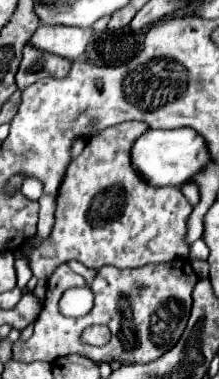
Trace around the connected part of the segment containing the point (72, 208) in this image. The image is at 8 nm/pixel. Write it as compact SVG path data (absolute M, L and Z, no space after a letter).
M119 123L119 125L113 125L105 131L101 131L101 135L95 135L83 149L83 153L79 157L75 157L65 173L65 179L59 187L59 193L57 193L57 209L55 209L55 225L51 229L51 235L47 239L41 239L39 235L31 237L23 247L23 255L29 259L29 267L33 271L33 275L38 280L47 280L55 271L55 267L59 263L65 263L65 261L79 261L83 263L85 267L93 267L93 269L99 269L103 265L113 265L113 267L143 267L143 265L149 265L149 263L167 263L167 261L173 261L173 259L187 259L189 257L189 245L185 241L185 235L187 235L187 219L193 211L193 207L187 203L185 197L181 197L181 189L179 187L151 187L147 185L131 167L129 163L129 151L131 151L131 145L135 143L137 137L141 137L149 127L145 127L145 123Z

